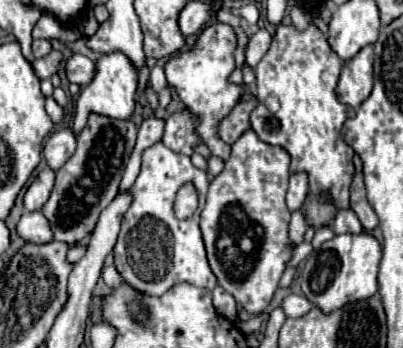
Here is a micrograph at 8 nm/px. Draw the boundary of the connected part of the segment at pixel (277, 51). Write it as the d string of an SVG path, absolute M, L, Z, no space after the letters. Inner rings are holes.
M279 25L269 51L255 67L257 107L251 111L251 127L261 141L279 145L291 155L291 173L307 173L309 193L331 193L337 209L349 209L353 149L343 143L341 129L353 109L343 105L335 93L341 65L343 61L331 51L327 35L315 25L305 31L297 31L293 25ZM269 95L279 101L275 113L265 105Z

